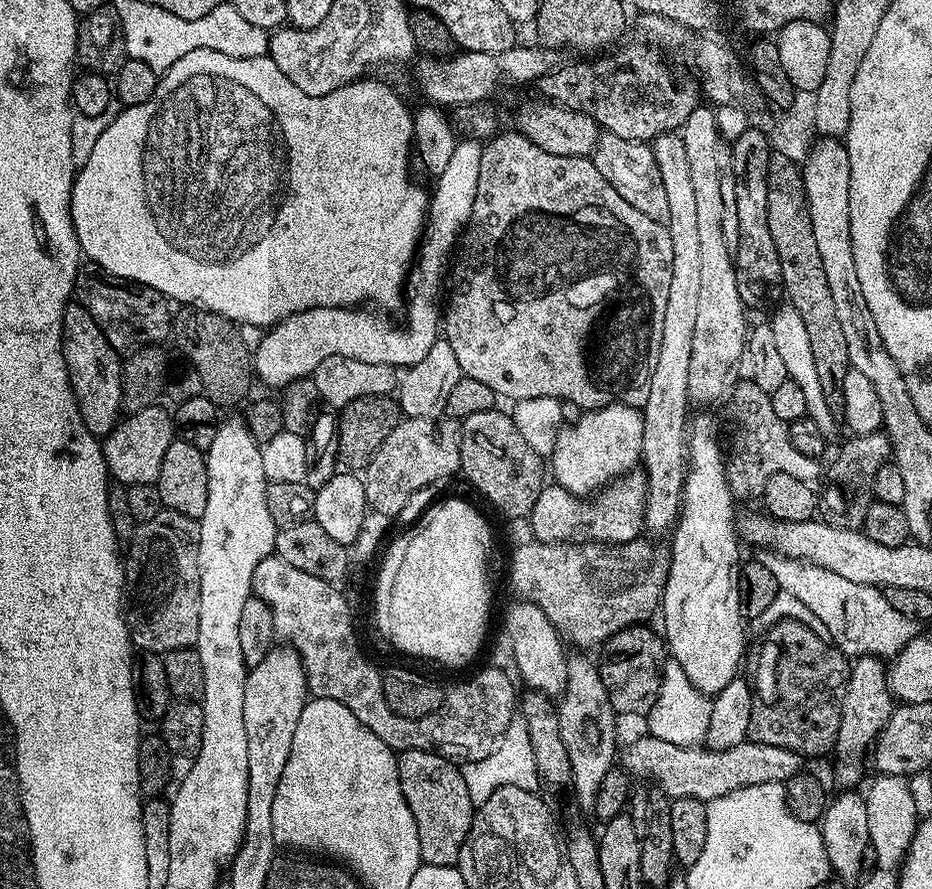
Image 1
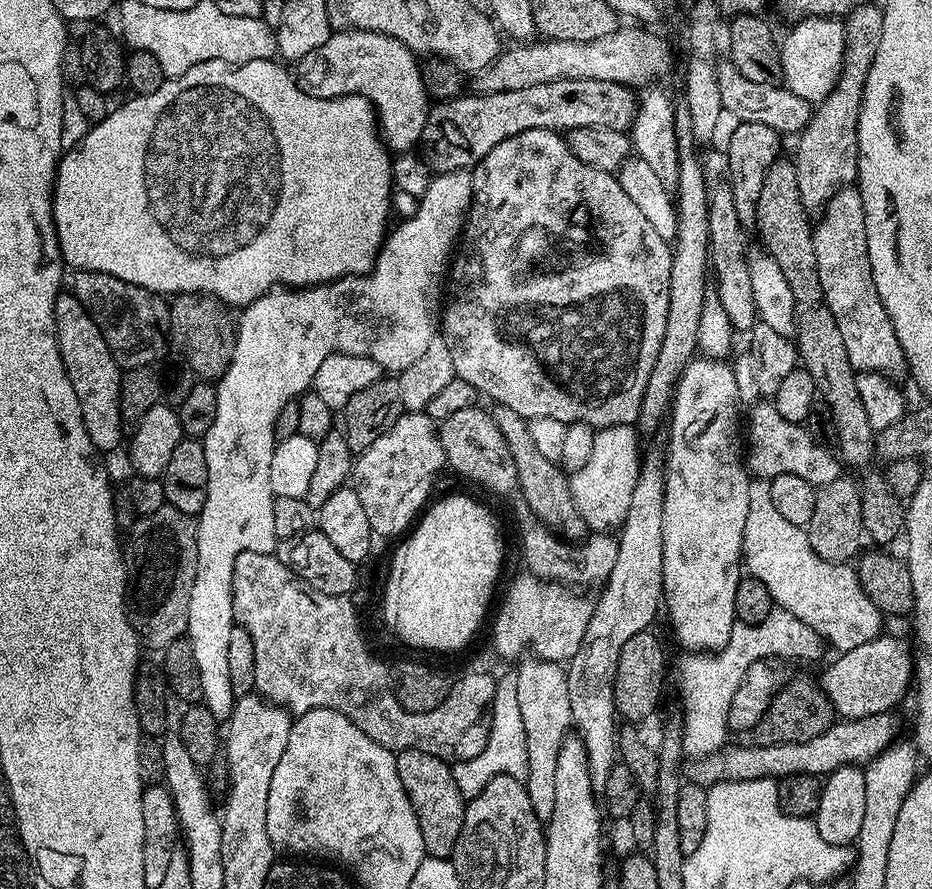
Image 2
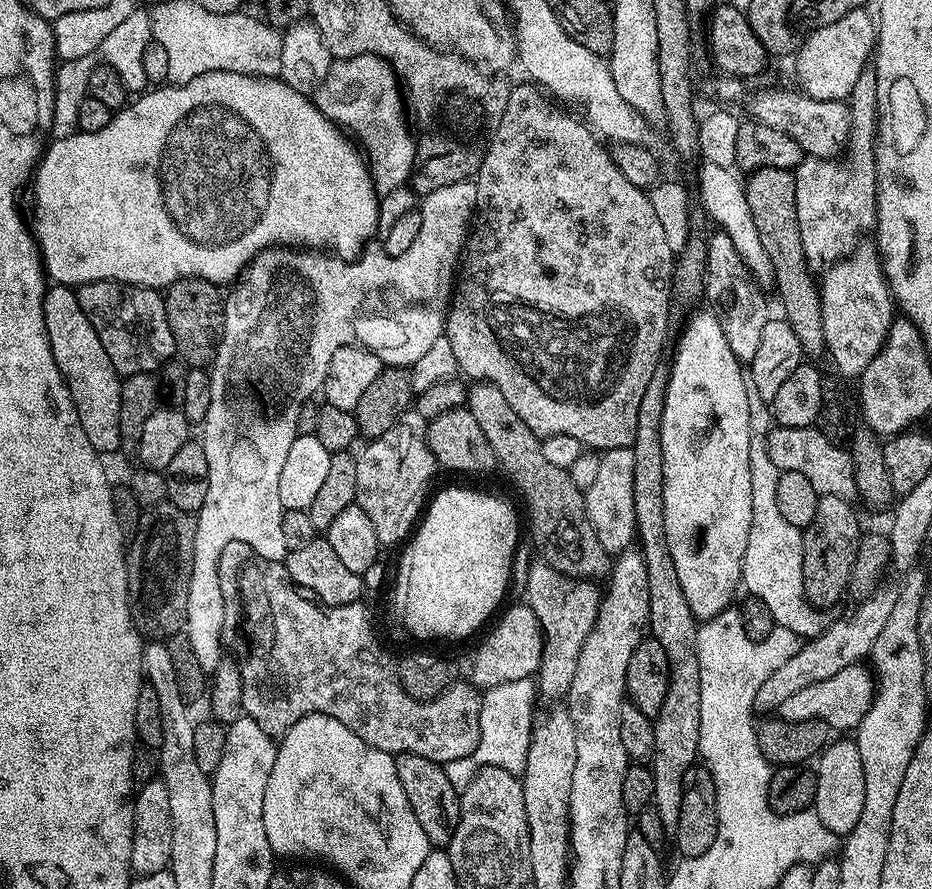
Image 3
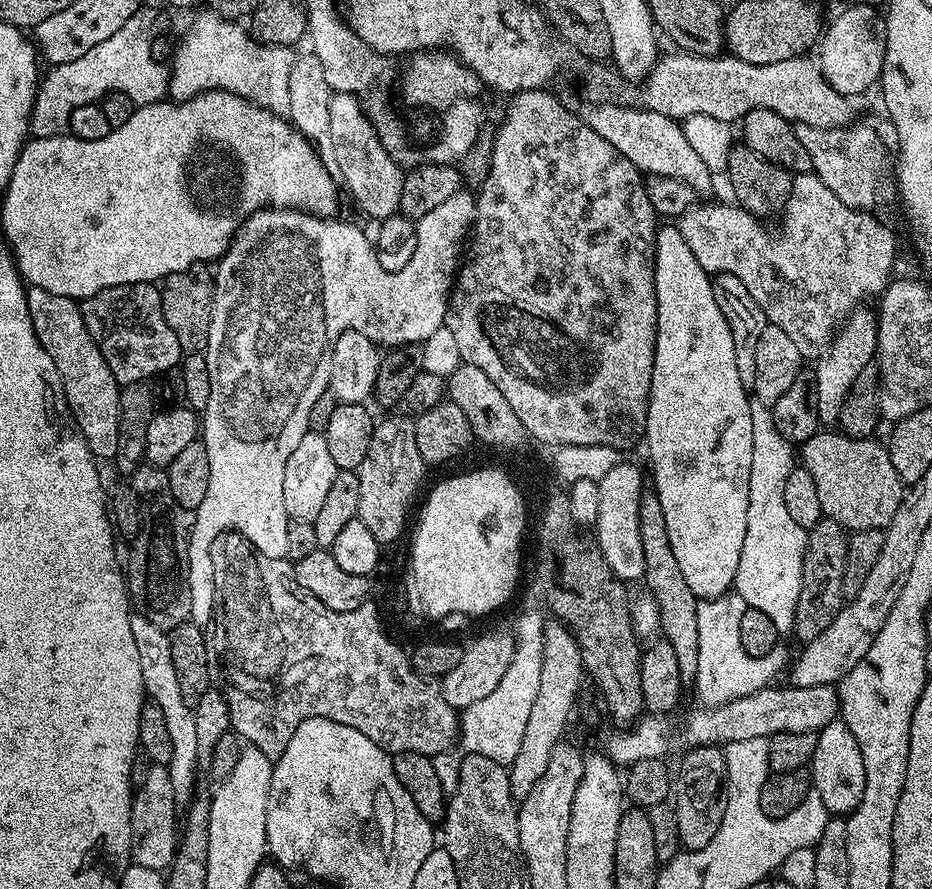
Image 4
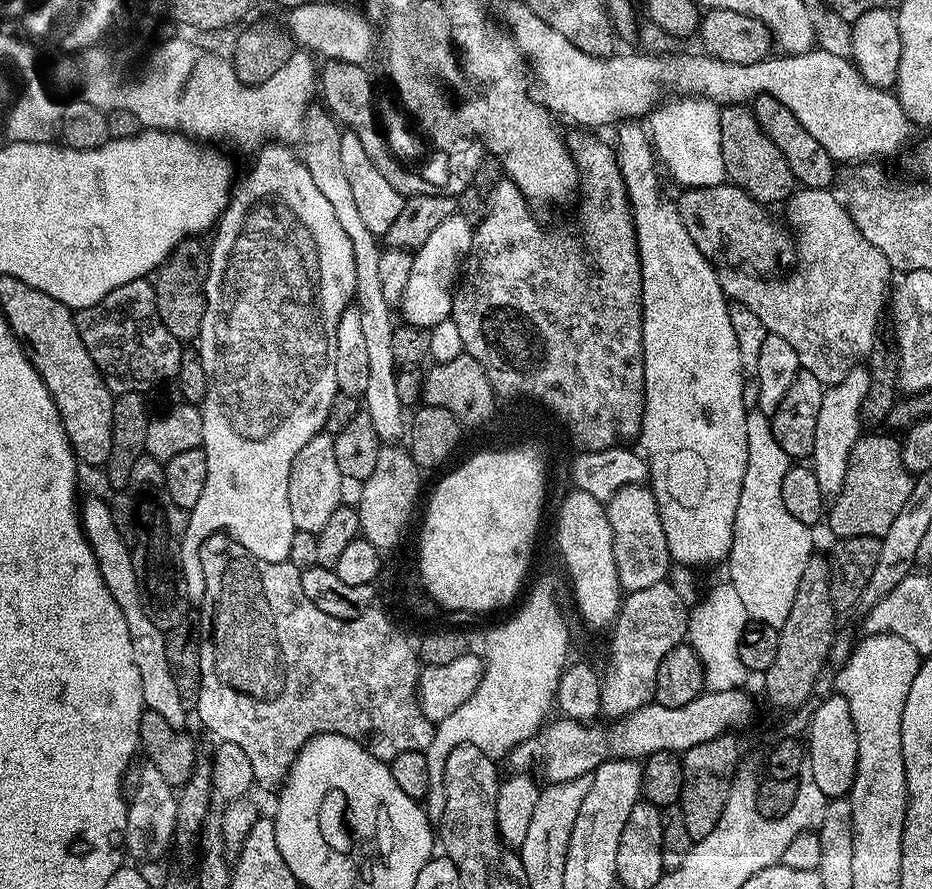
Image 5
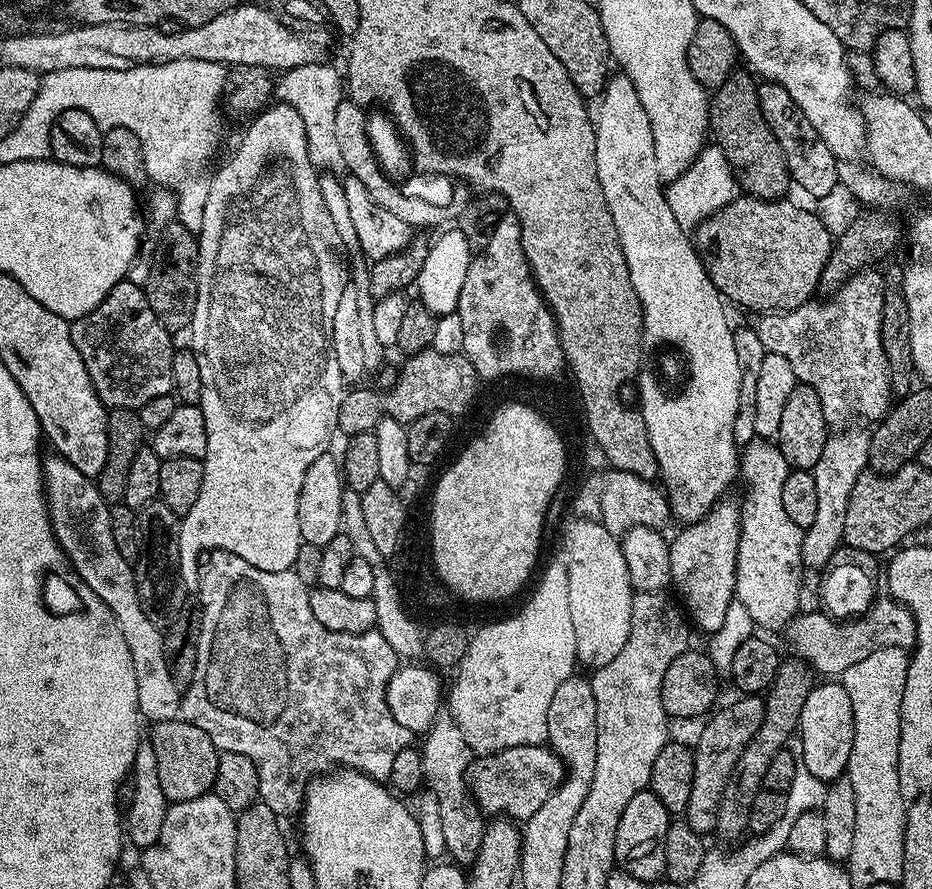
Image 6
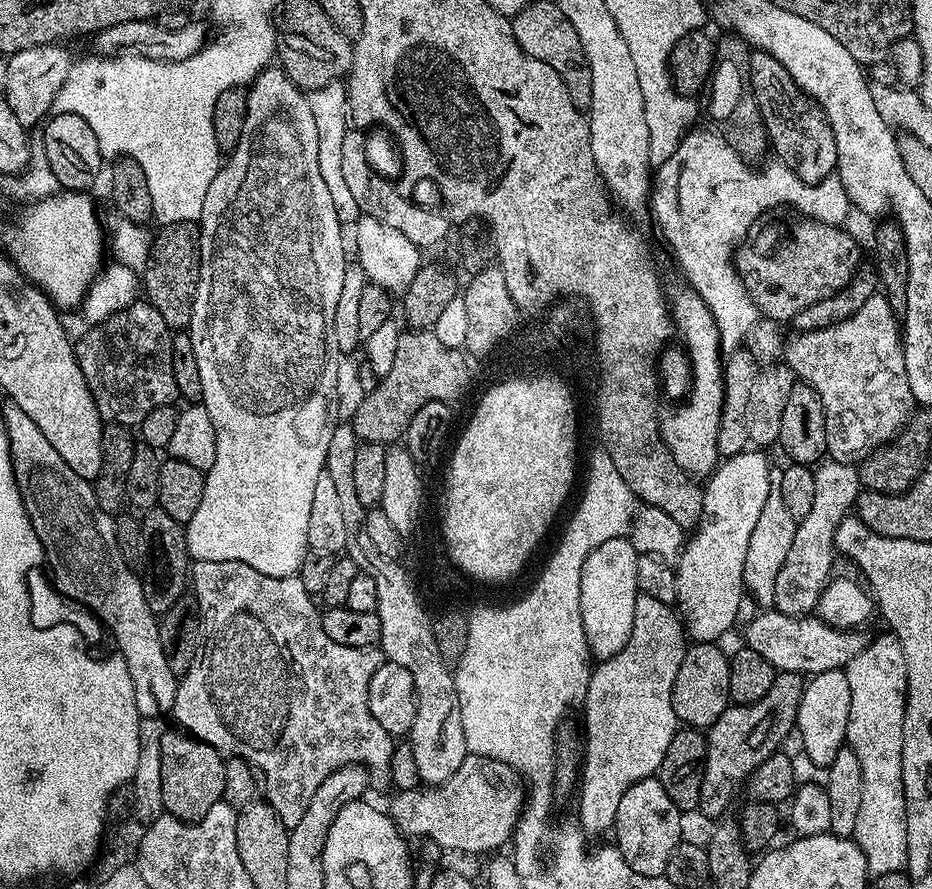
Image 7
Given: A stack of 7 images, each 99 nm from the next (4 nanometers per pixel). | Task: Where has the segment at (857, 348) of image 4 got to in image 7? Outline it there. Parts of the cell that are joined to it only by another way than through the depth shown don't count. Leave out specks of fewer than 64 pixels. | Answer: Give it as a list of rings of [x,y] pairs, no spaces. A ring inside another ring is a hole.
[[[828,458],[815,469],[815,474],[814,506],[797,523],[794,542],[790,542],[786,562],[782,562],[774,586],[774,608],[784,616],[806,616],[817,611],[820,595],[833,575],[832,559],[838,556],[834,534],[839,532],[840,523],[853,511],[858,499],[858,472],[852,464]]]

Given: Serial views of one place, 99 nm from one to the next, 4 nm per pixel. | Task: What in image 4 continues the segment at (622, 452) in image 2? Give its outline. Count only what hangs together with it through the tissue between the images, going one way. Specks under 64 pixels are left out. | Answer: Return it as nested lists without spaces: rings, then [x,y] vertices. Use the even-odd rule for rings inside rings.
[[[627,462],[616,464],[614,470],[606,474],[606,478],[598,481],[598,518],[594,525],[594,539],[610,570],[625,582],[643,581],[646,570],[646,558],[642,556],[642,537],[638,530],[638,510],[645,490],[645,473],[643,476],[638,465]]]

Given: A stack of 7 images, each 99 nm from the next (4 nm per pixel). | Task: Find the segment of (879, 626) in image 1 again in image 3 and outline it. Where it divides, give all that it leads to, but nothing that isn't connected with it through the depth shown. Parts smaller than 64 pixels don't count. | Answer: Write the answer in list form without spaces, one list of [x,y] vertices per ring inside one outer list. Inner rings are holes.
[[[749,383],[746,398],[750,401],[750,494],[752,495],[752,517],[750,538],[746,542],[744,565],[740,571],[743,587],[748,587],[749,597],[766,602],[770,606],[773,621],[786,630],[794,630],[801,638],[817,635],[817,609],[804,596],[804,534],[801,529],[790,526],[778,511],[776,487],[781,470],[774,466],[768,453],[768,434],[774,427],[769,401],[758,395],[758,389]]]

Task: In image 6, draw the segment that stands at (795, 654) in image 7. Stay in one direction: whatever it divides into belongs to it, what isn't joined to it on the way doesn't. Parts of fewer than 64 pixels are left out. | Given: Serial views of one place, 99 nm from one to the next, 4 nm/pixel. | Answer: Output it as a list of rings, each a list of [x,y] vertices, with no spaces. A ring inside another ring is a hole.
[[[888,594],[873,600],[872,605],[859,616],[843,622],[837,622],[833,617],[817,610],[808,612],[805,616],[797,615],[790,624],[790,628],[796,631],[799,659],[811,665],[819,675],[821,672],[824,675],[821,677],[824,678],[843,677],[844,671],[854,666],[854,662],[878,648],[911,649],[916,639],[916,627],[912,608]]]

